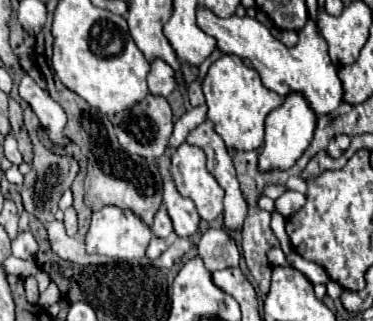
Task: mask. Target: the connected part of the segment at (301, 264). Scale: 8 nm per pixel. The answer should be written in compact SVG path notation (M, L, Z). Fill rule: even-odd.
M291 250L291 252L287 254L287 260L289 260L297 270L301 270L313 284L325 284L325 282L329 280L327 272L325 272L319 264L315 264L315 262L307 262L307 260L299 258L299 254L295 254L295 250Z

